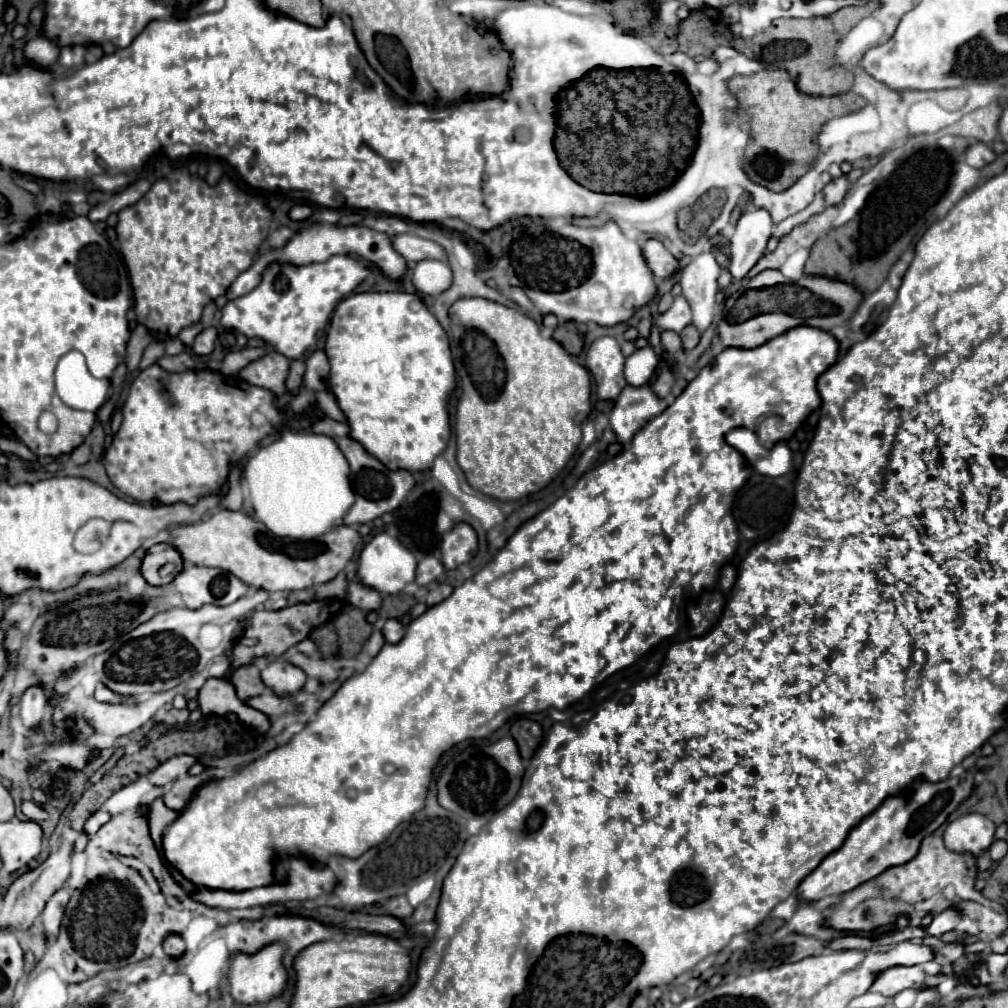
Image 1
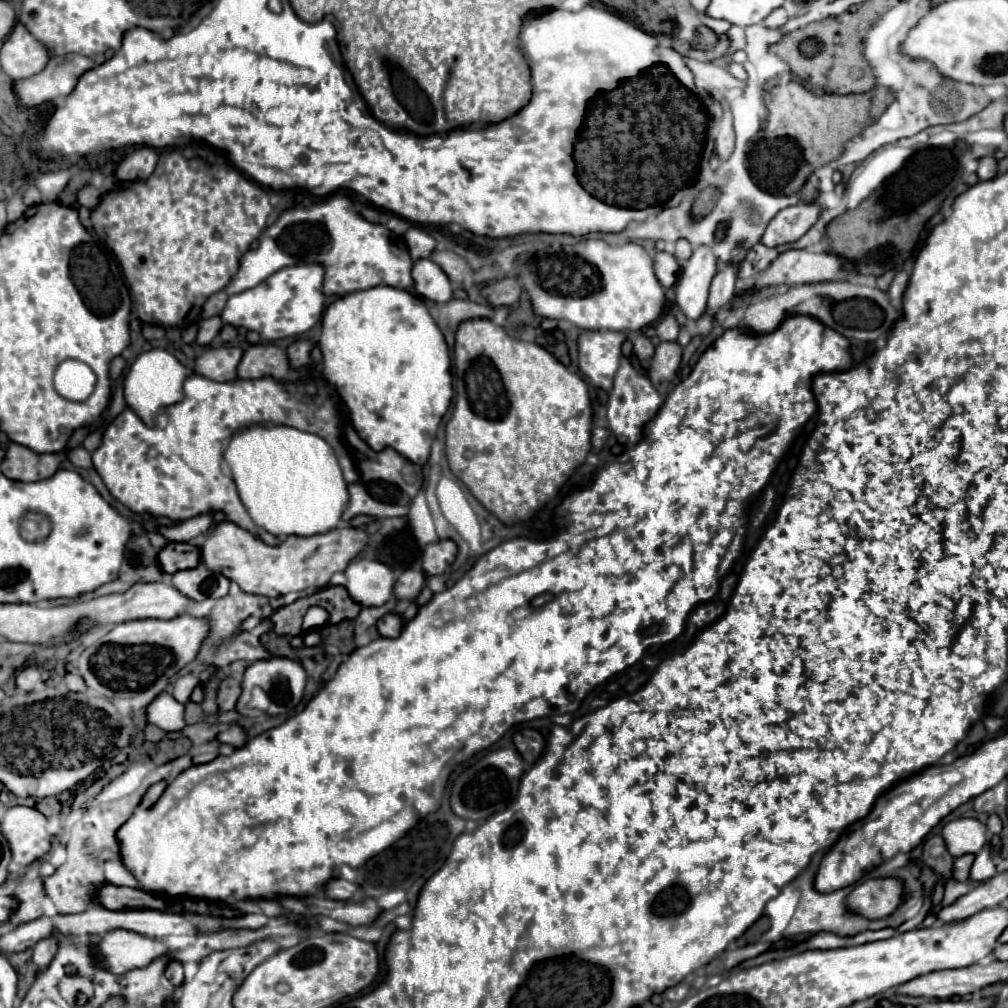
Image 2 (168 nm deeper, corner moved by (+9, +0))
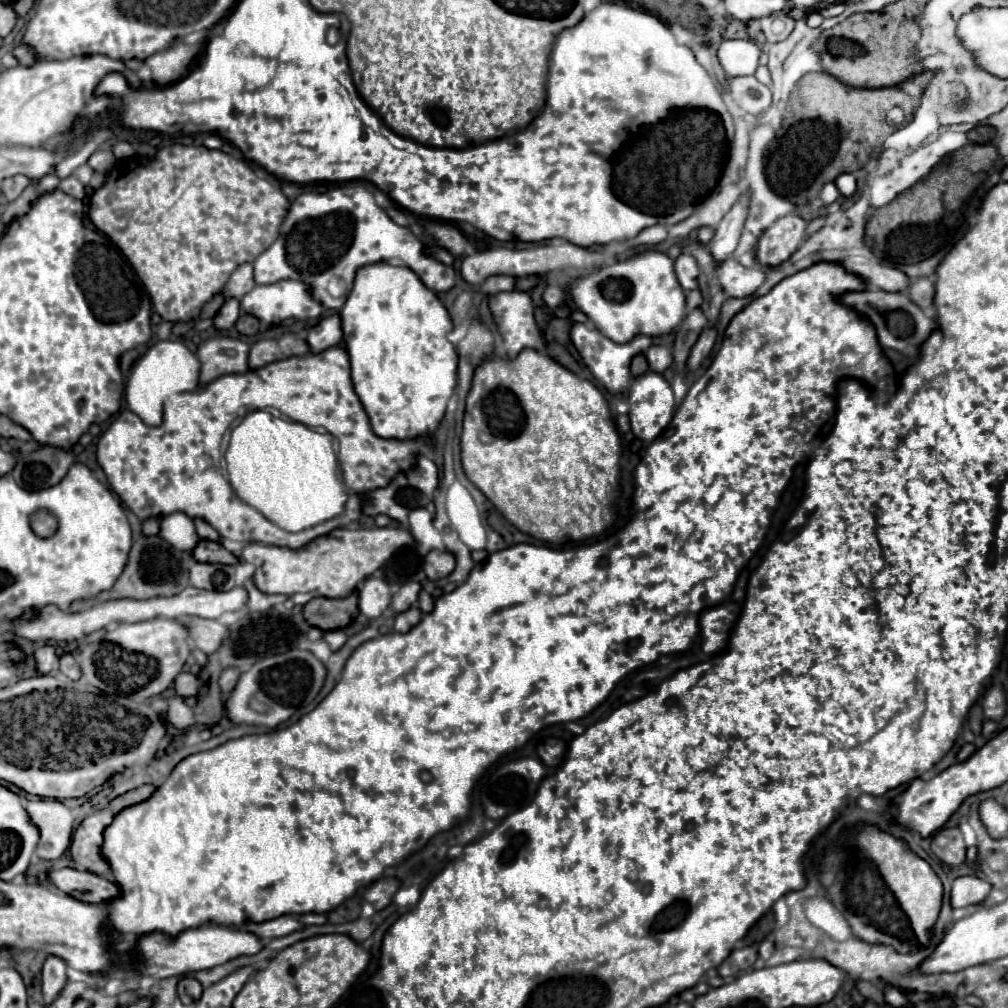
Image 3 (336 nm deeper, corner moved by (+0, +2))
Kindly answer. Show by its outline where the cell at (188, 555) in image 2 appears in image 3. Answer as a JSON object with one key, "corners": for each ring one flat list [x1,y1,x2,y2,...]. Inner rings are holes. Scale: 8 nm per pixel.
{"corners":[[199,540,191,554,197,562,219,562,219,564,237,564,239,562,235,560,235,554,227,552,219,542,209,542,209,540]]}

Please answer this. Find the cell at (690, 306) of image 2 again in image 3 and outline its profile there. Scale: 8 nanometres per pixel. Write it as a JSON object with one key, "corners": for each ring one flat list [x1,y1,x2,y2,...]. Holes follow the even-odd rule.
{"corners":[[743,196,731,208,731,212,721,220,721,224,715,228,715,236,707,246,715,266,721,266,733,254,733,250,737,246,737,240,741,236,745,216,747,216,747,202,749,202,749,196]]}

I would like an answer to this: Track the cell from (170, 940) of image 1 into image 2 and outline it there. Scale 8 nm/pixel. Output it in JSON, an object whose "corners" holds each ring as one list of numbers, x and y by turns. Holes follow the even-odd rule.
{"corners":[[170,962,164,976,170,980,170,984,180,986,180,984,184,982,184,970,182,970,182,964,180,964,180,962]]}

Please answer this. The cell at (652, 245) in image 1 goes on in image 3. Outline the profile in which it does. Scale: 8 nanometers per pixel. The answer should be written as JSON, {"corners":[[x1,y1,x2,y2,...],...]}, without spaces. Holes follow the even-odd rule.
{"corners":[[679,254,677,260,675,260,675,274,677,274,679,284,681,284,685,290,697,288,699,268,697,268,697,262,695,262,693,256,689,256,689,254]]}

